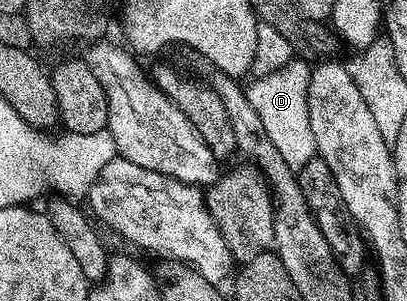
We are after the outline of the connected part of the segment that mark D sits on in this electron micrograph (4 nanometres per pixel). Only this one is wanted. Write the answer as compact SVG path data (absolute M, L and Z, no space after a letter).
M292 57L289 65L281 65L277 73L269 73L269 77L260 79L252 78L251 84L246 84L245 90L249 97L249 105L257 111L257 117L261 117L261 125L265 127L265 133L269 141L273 143L273 149L281 155L281 164L284 168L292 167L292 172L298 173L306 163L316 158L317 152L313 141L313 129L309 129L309 101L307 90L309 89L309 77L311 67L302 58Z

